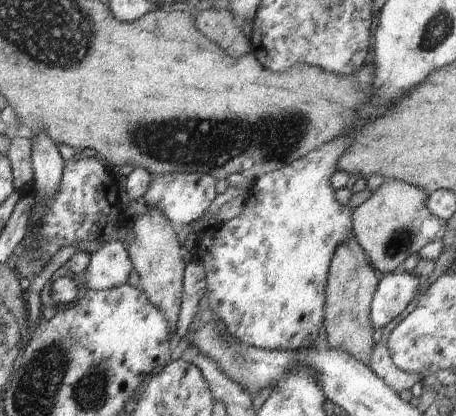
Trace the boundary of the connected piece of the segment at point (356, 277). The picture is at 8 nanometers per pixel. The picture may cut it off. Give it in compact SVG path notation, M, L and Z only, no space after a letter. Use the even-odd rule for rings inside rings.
M355 238L347 239L336 248L329 263L325 289L323 328L326 329L326 341L330 350L346 352L365 366L369 365L377 346L372 336L375 327L371 322L371 301L378 284L367 255Z

